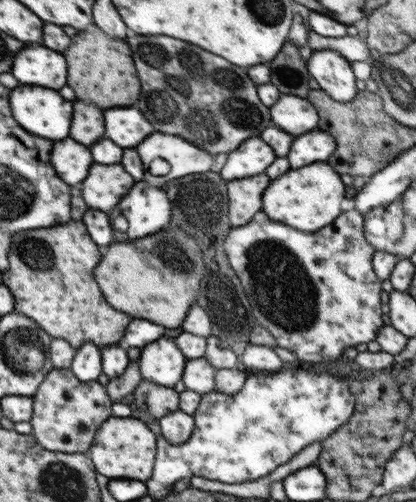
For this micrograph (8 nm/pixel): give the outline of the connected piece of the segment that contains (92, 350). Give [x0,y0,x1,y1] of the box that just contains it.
[69,342,102,382]

